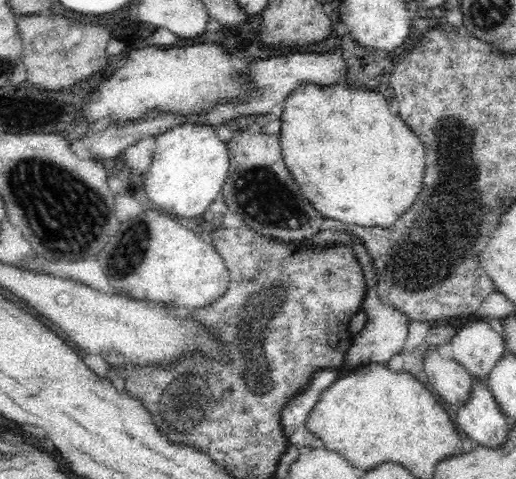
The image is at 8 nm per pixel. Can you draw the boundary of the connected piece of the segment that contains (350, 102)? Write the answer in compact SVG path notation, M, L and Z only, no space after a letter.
M305 82L303 85L297 85L297 89L293 89L283 106L280 135L237 131L232 140L226 143L230 158L230 171L227 173L227 179L220 192L225 197L227 207L233 213L239 213L245 225L251 225L251 229L255 229L255 232L267 238L278 239L279 242L303 243L320 232L324 218L334 219L343 224L388 229L388 226L393 225L415 203L423 187L423 171L426 167L425 148L411 127L401 121L398 115L397 117L393 115L390 103L385 100L382 93L369 91L365 87L353 87L353 85L311 85L310 82Z

